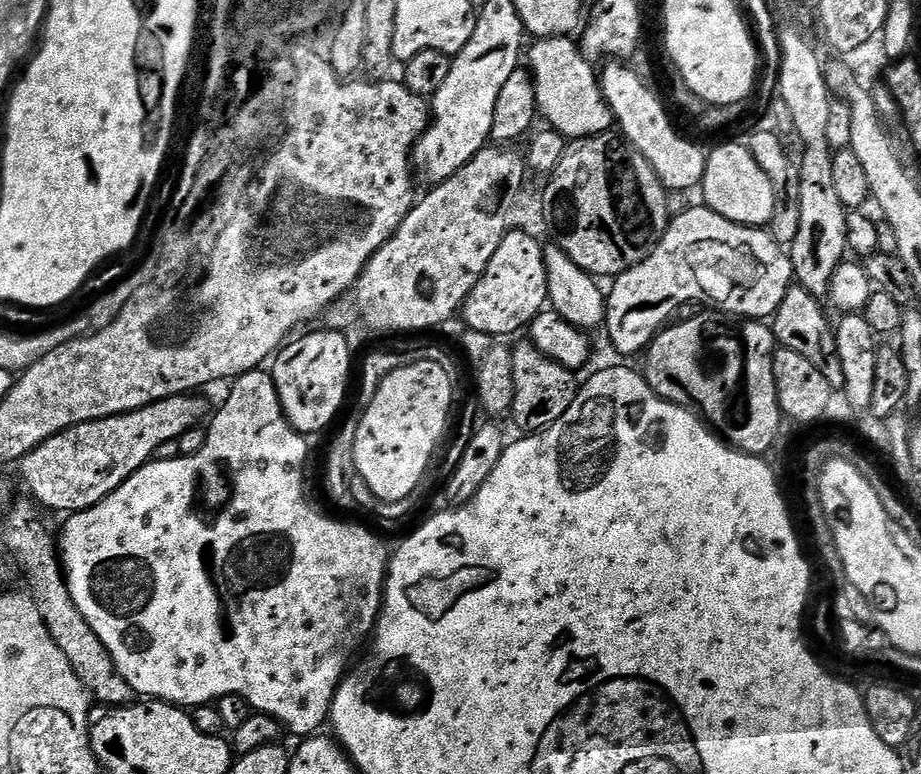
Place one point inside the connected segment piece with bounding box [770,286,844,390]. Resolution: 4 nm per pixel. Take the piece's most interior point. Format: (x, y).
(800, 324)

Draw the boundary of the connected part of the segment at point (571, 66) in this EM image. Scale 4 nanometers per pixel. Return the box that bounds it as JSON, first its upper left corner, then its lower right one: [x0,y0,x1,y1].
[526,36,614,141]

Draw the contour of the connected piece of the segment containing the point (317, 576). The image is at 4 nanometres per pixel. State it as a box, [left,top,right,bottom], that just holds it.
[58,370,390,738]

